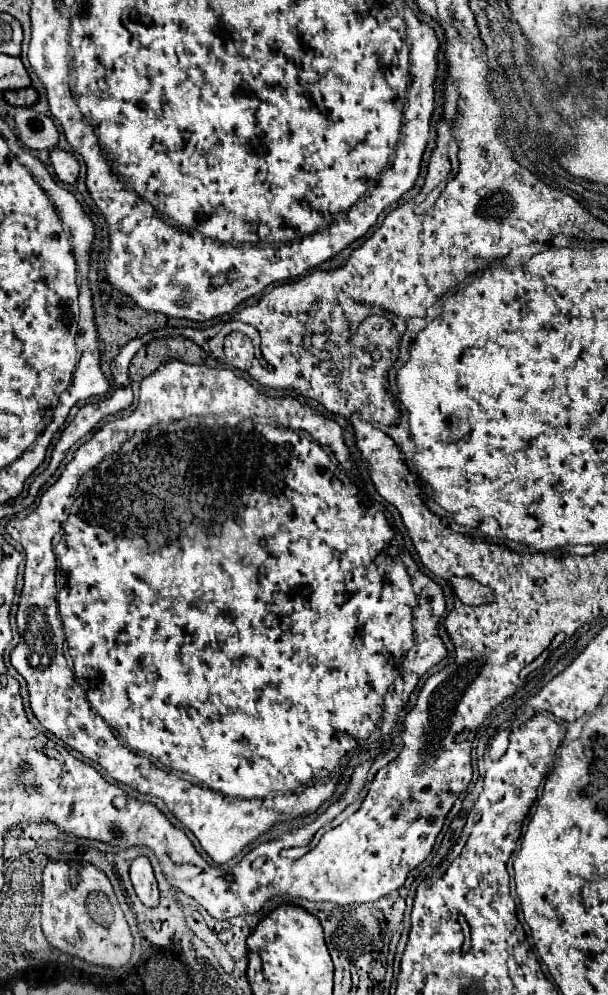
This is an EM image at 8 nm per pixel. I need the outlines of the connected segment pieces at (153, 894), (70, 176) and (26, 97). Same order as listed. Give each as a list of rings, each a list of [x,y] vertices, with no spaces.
[[[137,857],[131,863],[131,883],[143,905],[147,905],[147,907],[159,905],[157,879],[153,875],[153,869],[151,869],[151,863],[147,857]]]
[[[53,149],[51,151],[51,165],[55,169],[55,175],[63,181],[63,183],[75,183],[79,177],[79,161],[63,151],[63,149]]]
[[[25,87],[25,89],[15,89],[15,91],[7,91],[5,99],[15,105],[15,107],[31,107],[37,101],[37,91],[33,87]]]

